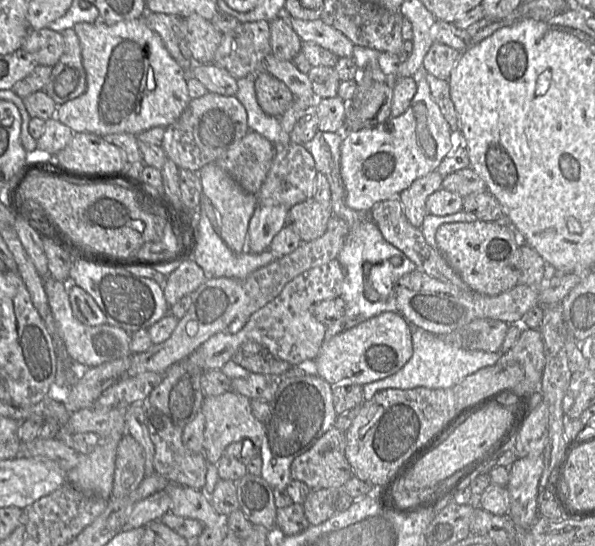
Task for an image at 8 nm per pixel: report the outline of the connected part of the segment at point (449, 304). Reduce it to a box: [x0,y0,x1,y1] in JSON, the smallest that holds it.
[394,269,539,335]

